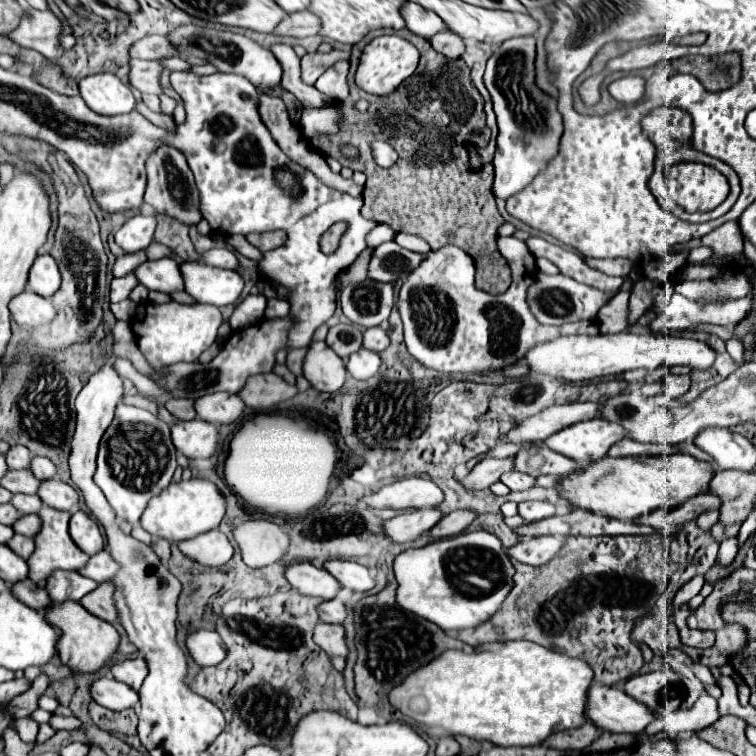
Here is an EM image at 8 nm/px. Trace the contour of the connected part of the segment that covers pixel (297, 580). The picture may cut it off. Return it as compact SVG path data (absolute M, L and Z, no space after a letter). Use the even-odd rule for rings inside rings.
M310 562L294 564L286 570L286 578L304 596L314 596L320 600L332 600L342 590L340 582L330 576L328 570L316 568Z

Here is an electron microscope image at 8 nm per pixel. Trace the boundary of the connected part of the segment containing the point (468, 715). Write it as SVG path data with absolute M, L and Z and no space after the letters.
M528 640L492 642L482 644L472 652L444 652L440 660L432 660L428 668L420 668L420 672L408 676L400 688L394 688L390 702L412 720L442 728L450 736L462 734L474 740L488 740L496 746L536 746L556 732L574 730L588 722L586 702L592 682L594 670L580 658L572 658Z

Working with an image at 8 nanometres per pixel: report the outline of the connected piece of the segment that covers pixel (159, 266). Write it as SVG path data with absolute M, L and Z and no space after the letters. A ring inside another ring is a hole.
M162 258L162 260L156 260L156 262L146 260L134 272L136 272L138 280L148 290L158 290L158 292L164 292L164 294L184 290L180 266L172 258Z

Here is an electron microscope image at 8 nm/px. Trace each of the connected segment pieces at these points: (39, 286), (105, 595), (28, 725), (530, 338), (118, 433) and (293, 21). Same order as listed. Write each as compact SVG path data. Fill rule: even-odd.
M44 254L44 256L38 256L36 258L36 264L32 266L30 270L30 278L28 278L28 286L44 296L44 298L50 298L56 294L56 290L60 288L60 282L62 282L62 276L60 276L60 270L58 270L58 264L56 260L50 256L50 254Z
M104 582L96 590L88 592L88 596L84 596L84 600L80 600L80 604L90 614L112 624L112 622L118 620L118 608L116 608L114 592L116 592L116 586L112 582Z
M18 718L12 724L14 724L14 730L20 734L20 738L24 738L24 742L36 742L38 724L32 718Z
M514 236L500 238L498 250L510 256L512 270L512 284L504 294L478 290L474 286L472 258L452 244L430 252L424 264L402 284L398 310L404 322L404 342L408 352L426 368L446 374L488 374L522 362L536 344L568 334L600 334L596 320L580 320L564 326L538 324L524 302L528 284L536 278L536 258L524 240Z
M118 404L116 416L100 440L98 470L94 474L94 482L114 508L116 518L136 526L150 498L158 496L170 484L176 466L176 448L170 440L170 426L148 410Z
M302 10L302 12L294 12L290 16L286 16L272 34L276 36L294 36L294 38L306 38L306 36L314 36L320 30L320 22L316 20L316 16L312 16L312 12Z

